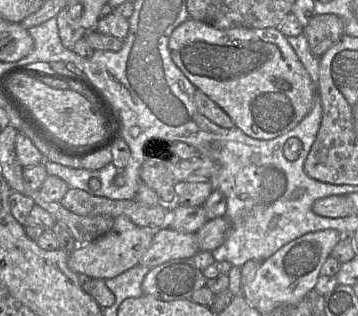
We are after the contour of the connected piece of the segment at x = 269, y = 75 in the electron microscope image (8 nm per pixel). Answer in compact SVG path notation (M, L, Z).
M189 18L174 29L168 48L172 60L188 80L221 107L235 126L249 137L260 140L279 137L294 129L313 107L312 80L287 37L278 28L217 29Z

